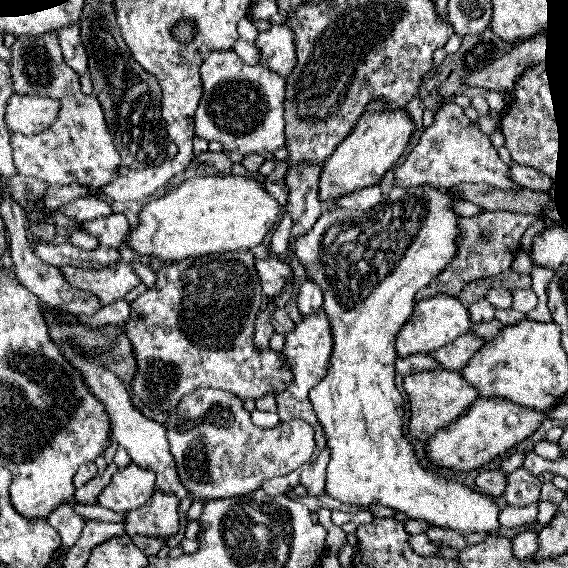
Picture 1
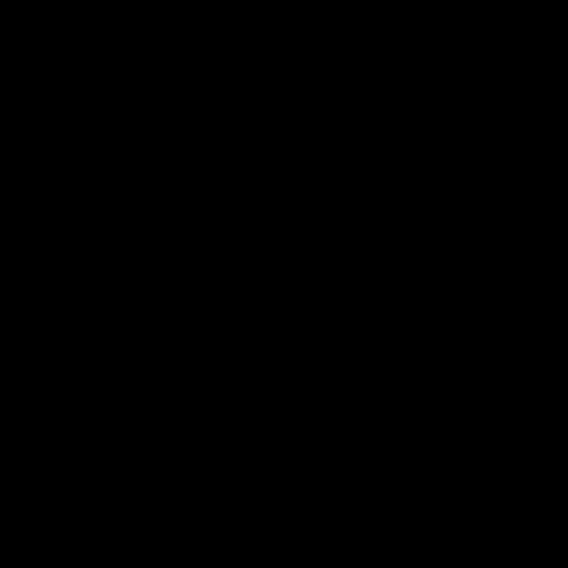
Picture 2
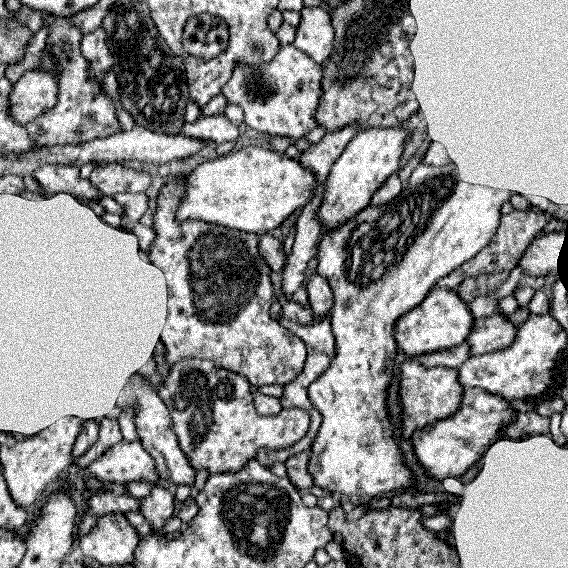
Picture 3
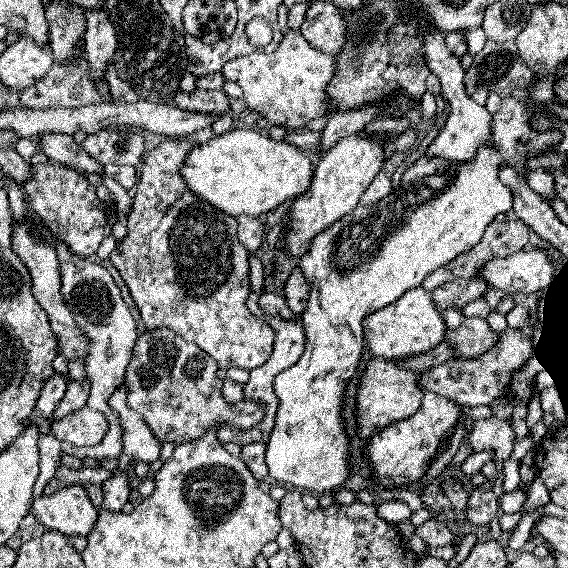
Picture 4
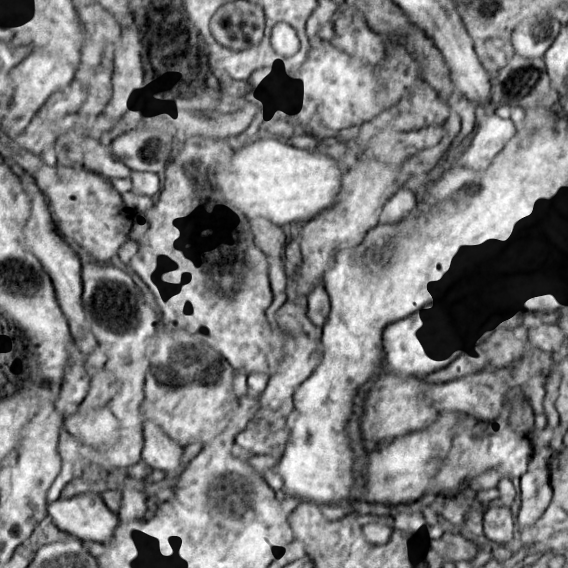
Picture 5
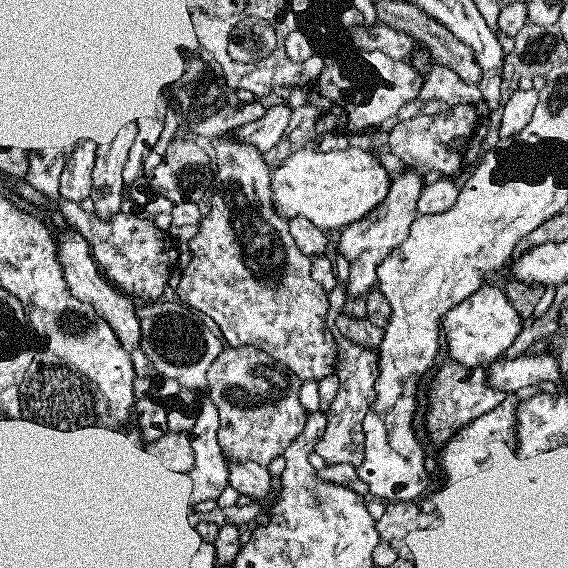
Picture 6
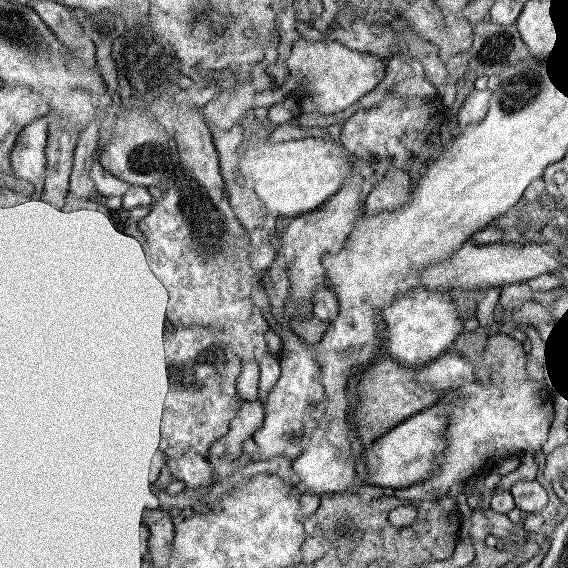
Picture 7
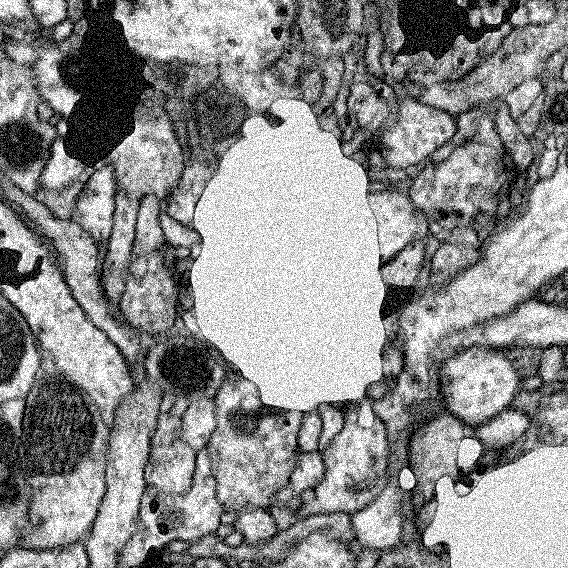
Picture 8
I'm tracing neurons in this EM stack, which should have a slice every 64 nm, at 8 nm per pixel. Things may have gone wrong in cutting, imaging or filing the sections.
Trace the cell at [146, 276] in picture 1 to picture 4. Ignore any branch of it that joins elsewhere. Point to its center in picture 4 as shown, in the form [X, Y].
[123, 203]

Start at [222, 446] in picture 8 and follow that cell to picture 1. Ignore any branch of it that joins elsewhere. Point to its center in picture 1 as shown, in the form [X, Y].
[219, 452]

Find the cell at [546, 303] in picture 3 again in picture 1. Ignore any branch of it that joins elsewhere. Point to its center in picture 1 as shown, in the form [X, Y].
[525, 301]

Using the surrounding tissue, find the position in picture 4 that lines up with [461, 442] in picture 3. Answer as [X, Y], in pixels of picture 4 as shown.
[423, 446]

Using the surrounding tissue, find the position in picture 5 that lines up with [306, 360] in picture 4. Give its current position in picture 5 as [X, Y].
[325, 370]

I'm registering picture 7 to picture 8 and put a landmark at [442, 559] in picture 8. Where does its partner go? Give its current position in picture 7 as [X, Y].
[383, 503]

